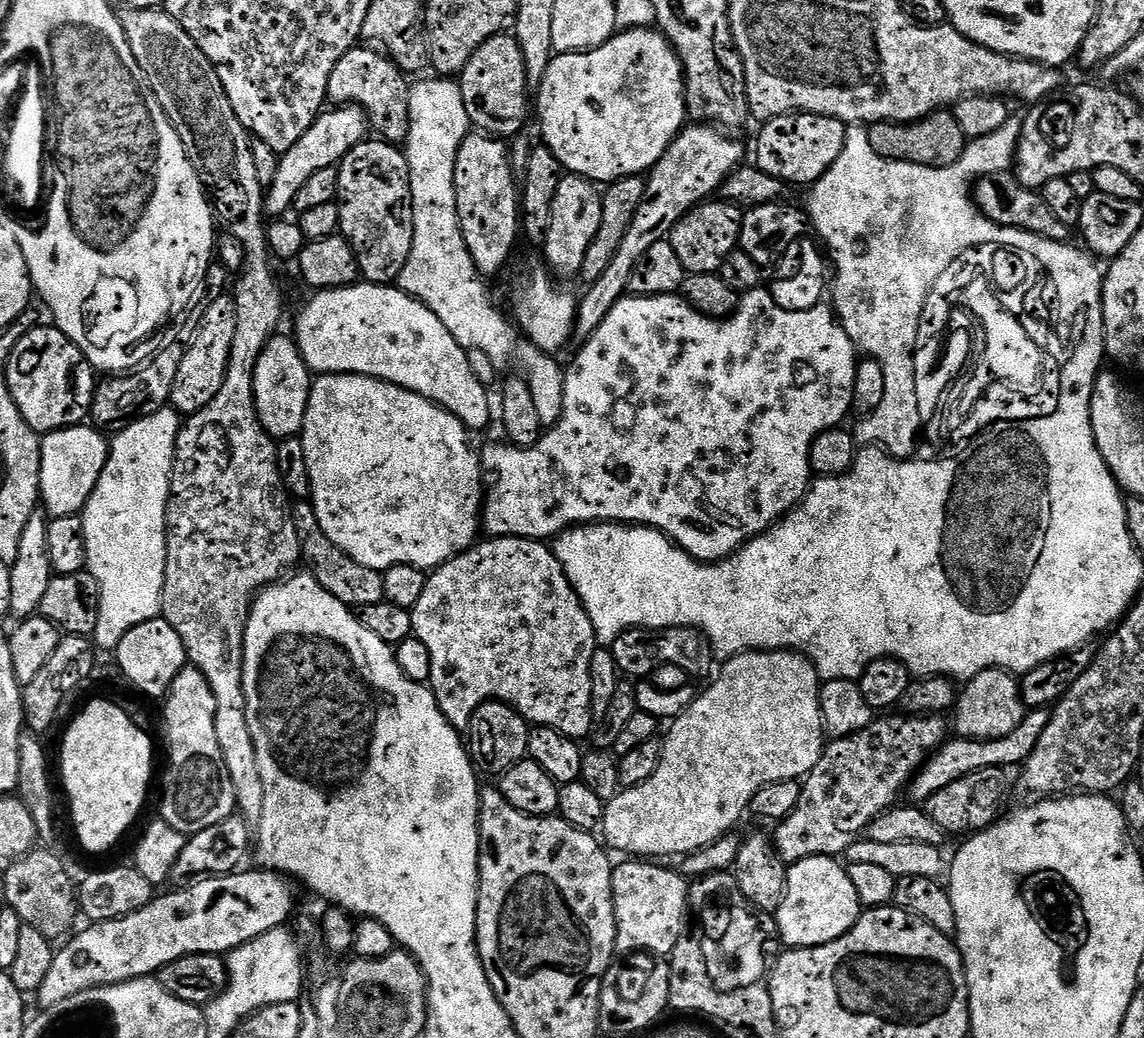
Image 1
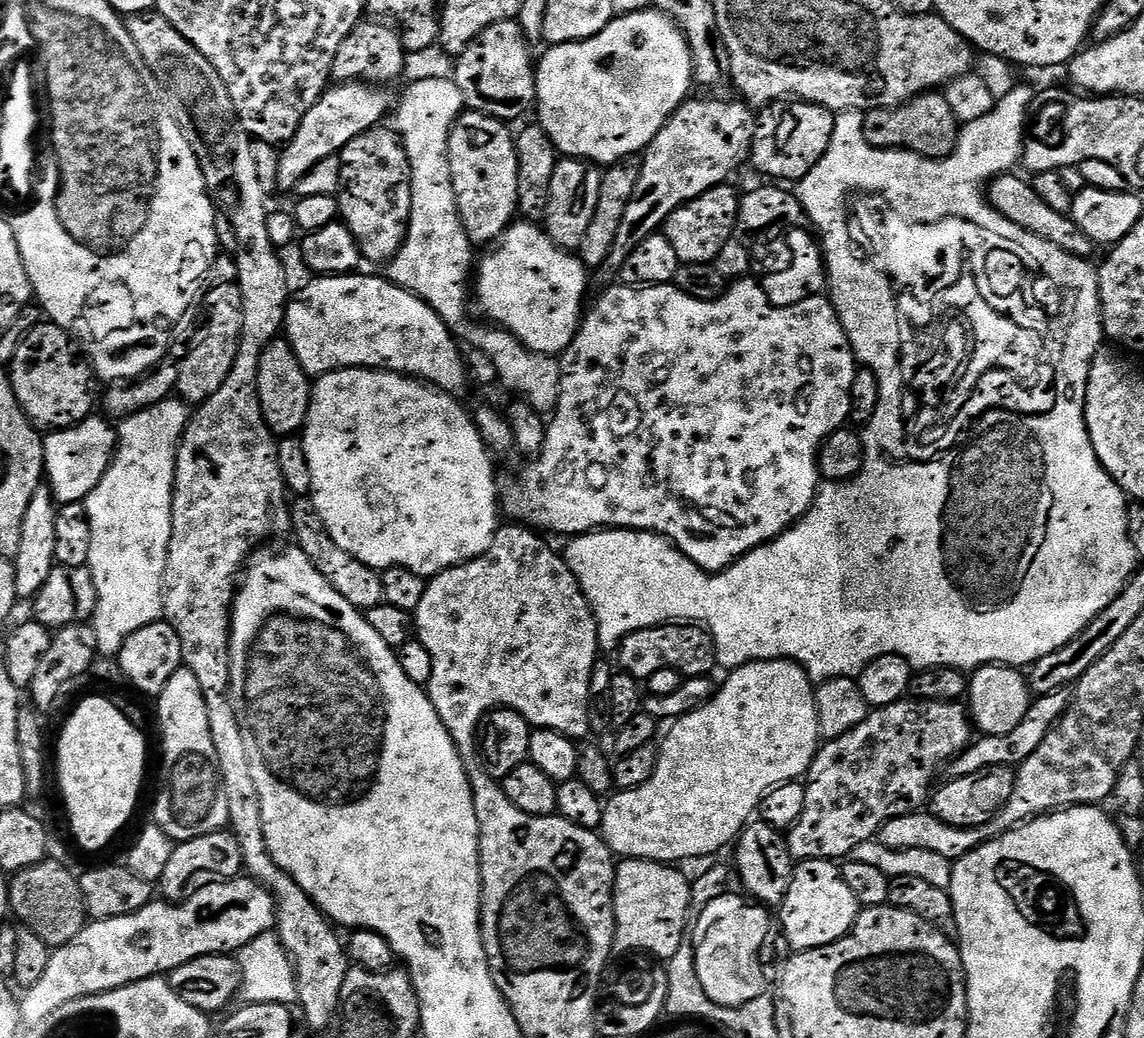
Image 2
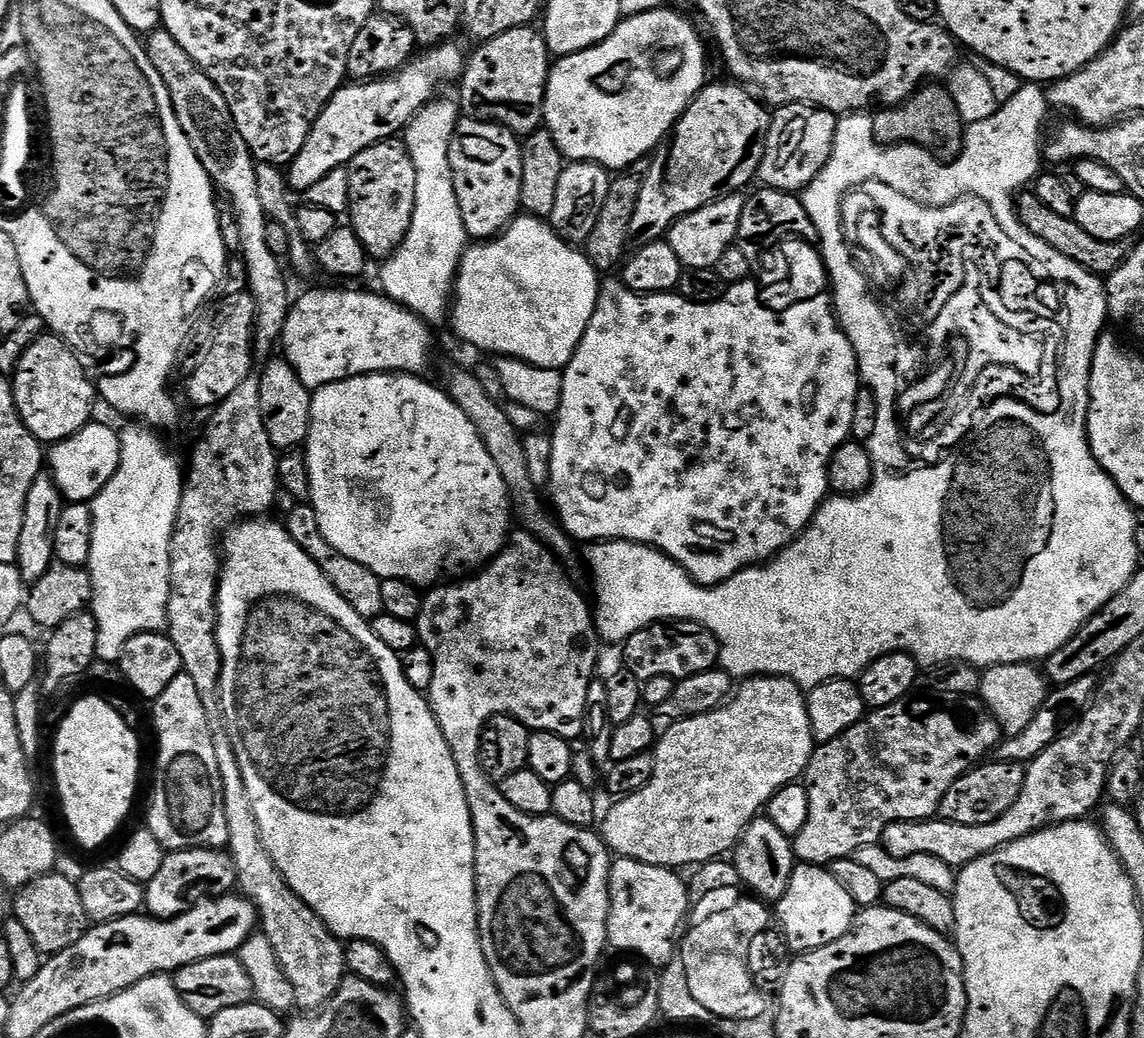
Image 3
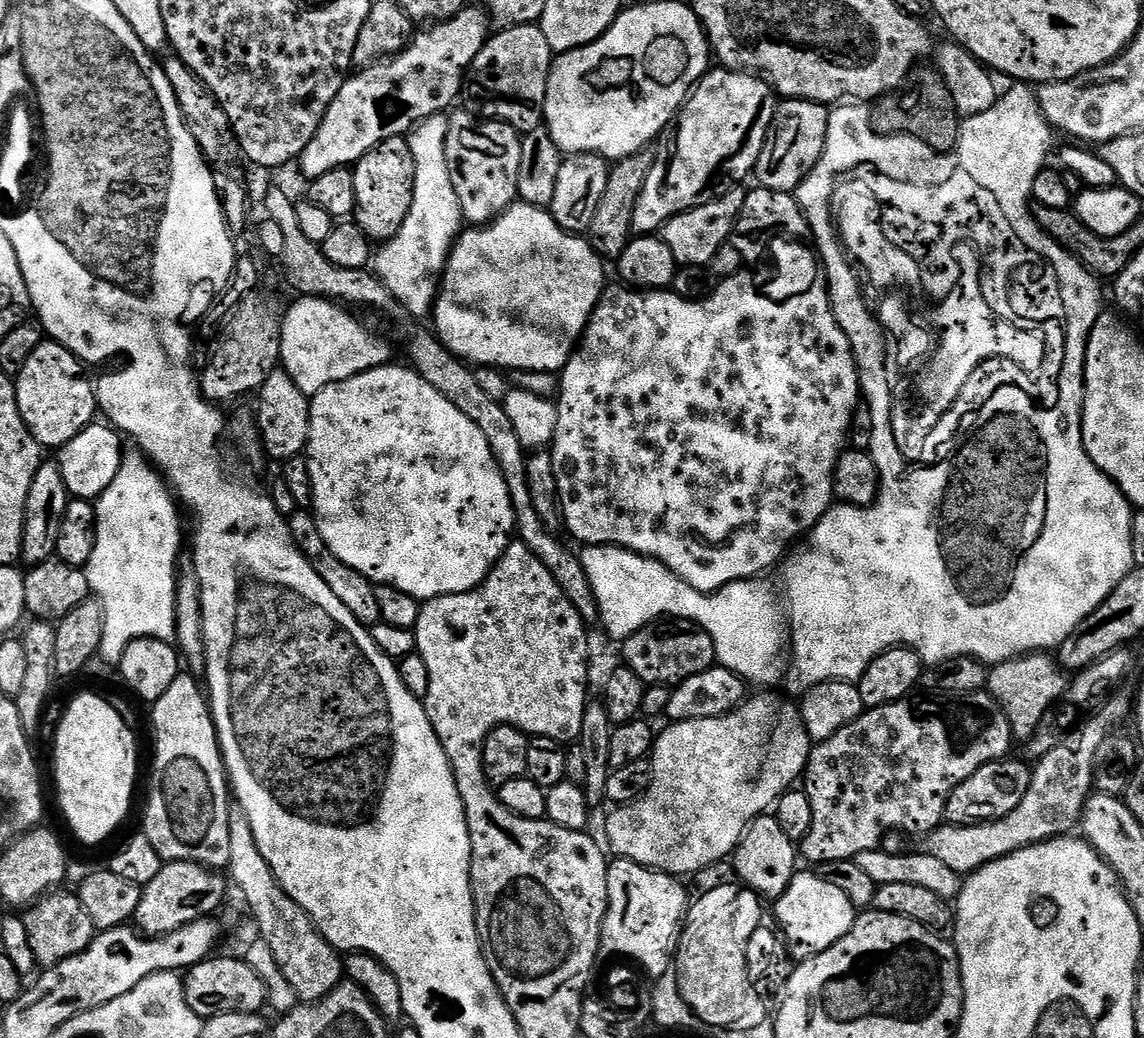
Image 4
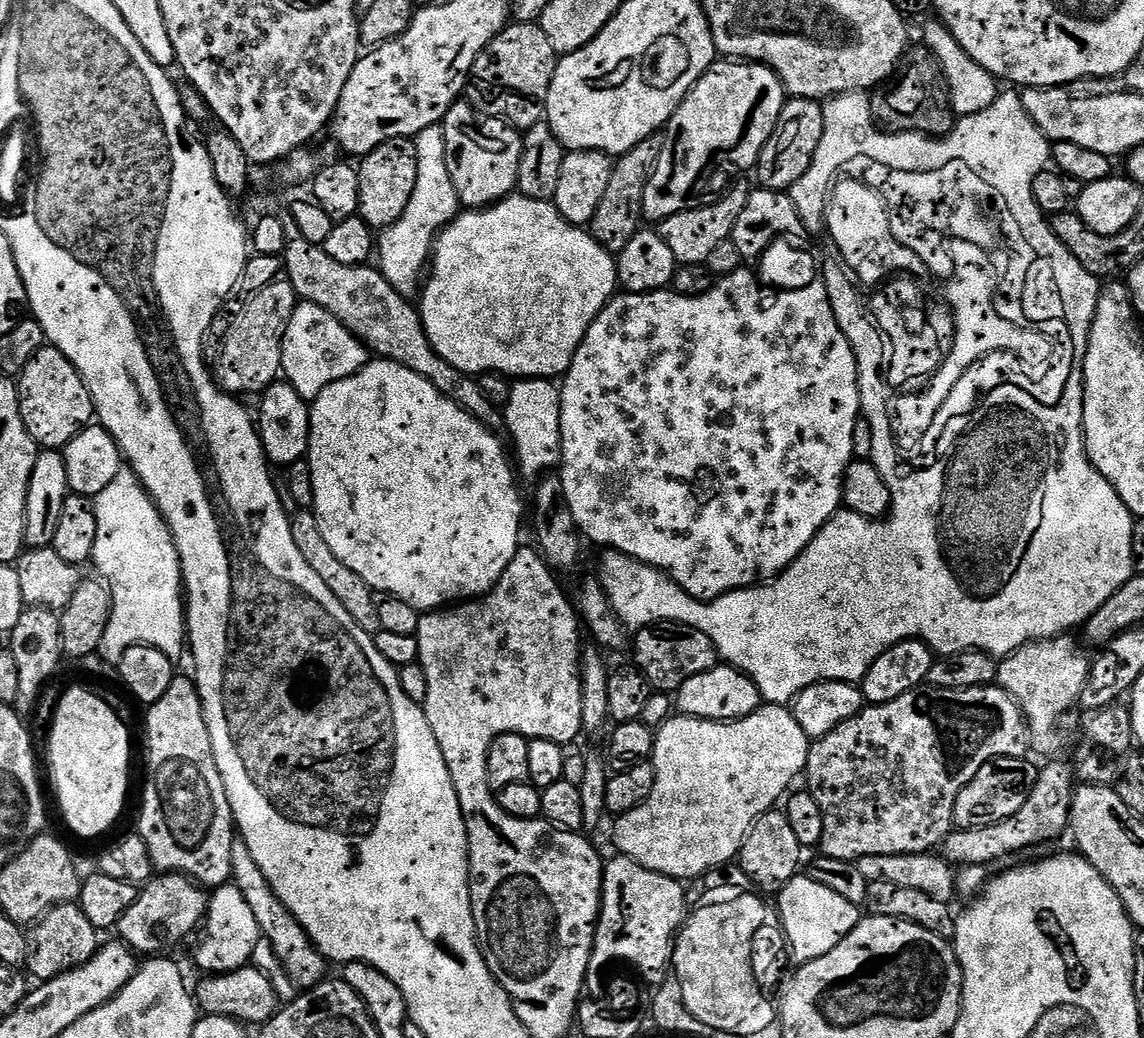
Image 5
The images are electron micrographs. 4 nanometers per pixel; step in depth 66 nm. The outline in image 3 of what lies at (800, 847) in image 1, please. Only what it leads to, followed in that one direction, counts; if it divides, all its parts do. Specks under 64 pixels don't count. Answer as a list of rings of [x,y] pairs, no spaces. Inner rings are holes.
[[[979,695],[905,696],[885,708],[871,709],[846,734],[838,734],[830,742],[813,751],[812,761],[804,771],[802,783],[810,794],[810,814],[806,826],[792,840],[796,859],[801,864],[830,866],[835,860],[855,857],[862,846],[880,844],[886,826],[899,820],[931,820],[939,813],[946,790],[958,782],[965,772],[977,767],[984,756],[1002,739],[1000,723],[990,714]]]

